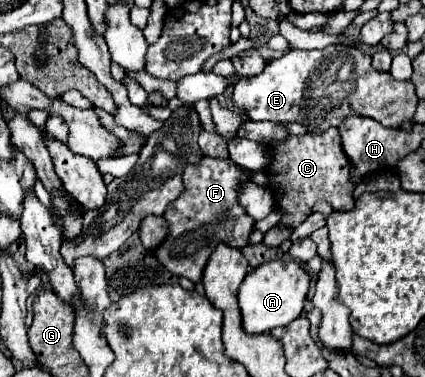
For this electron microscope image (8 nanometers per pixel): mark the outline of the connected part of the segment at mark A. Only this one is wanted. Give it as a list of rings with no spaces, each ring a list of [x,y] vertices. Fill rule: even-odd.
[[[266,261],[260,267],[252,269],[250,275],[242,281],[238,289],[238,303],[242,309],[244,331],[254,333],[270,333],[274,327],[288,325],[296,317],[300,317],[304,299],[310,287],[310,273],[296,261]]]

